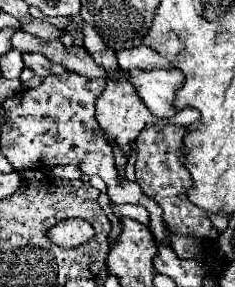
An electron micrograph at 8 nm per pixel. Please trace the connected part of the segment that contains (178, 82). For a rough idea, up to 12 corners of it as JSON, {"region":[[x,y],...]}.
{"region":[[132,69],[150,113],[178,113],[174,97],[184,81],[180,69]]}

